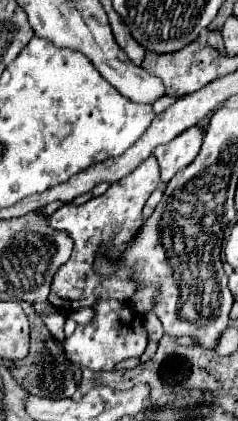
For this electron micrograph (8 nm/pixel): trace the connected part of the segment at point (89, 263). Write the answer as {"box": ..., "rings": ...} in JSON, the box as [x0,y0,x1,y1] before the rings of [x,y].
{"box":[49,156,161,312],"rings":[[[149,156],[145,162],[141,162],[141,166],[137,166],[137,170],[133,170],[119,182],[113,182],[105,194],[91,198],[89,202],[85,202],[81,206],[65,204],[49,218],[51,228],[65,230],[75,242],[69,262],[57,270],[53,284],[51,284],[51,298],[61,300],[61,302],[57,302],[59,308],[73,312],[83,306],[93,306],[93,302],[99,298],[129,300],[133,296],[137,286],[127,280],[127,274],[123,274],[123,270],[121,270],[121,274],[117,274],[113,278],[99,278],[93,270],[93,256],[99,248],[107,248],[107,252],[113,258],[121,254],[125,244],[145,222],[141,216],[141,210],[159,182],[161,182],[161,176],[159,176],[157,160],[153,156]]]}

